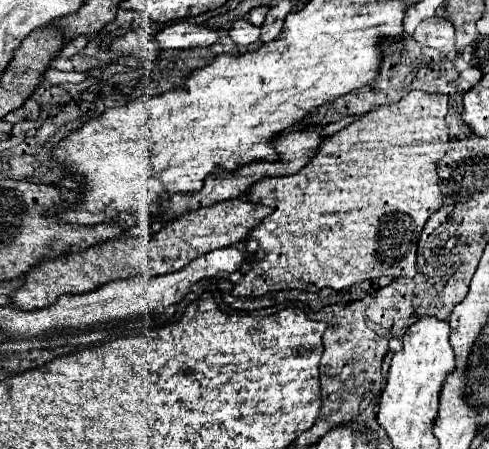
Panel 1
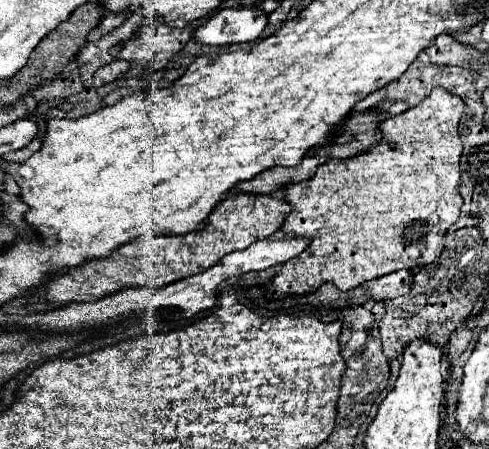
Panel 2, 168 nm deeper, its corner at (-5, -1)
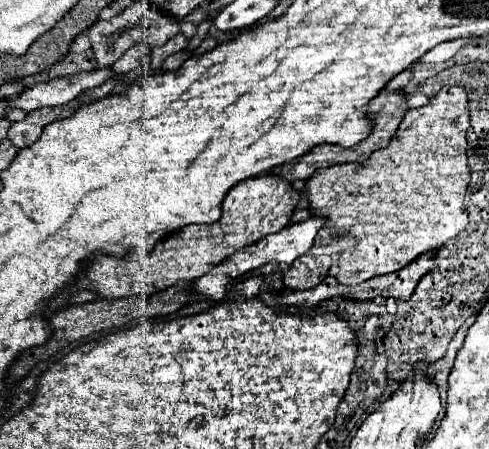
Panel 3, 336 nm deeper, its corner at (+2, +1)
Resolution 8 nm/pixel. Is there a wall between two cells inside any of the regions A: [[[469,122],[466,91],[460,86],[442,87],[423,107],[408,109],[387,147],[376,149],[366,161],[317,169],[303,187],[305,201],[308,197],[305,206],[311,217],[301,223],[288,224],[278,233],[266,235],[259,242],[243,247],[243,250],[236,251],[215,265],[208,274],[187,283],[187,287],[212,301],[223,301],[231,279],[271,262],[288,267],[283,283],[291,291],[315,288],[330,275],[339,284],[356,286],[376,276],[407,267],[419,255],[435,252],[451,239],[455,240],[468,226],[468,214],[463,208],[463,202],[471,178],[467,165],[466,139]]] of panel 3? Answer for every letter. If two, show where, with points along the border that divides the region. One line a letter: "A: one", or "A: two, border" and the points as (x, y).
A: two, border (311, 216), (321, 216), (324, 220), (323, 224), (315, 234), (309, 249), (287, 266)

